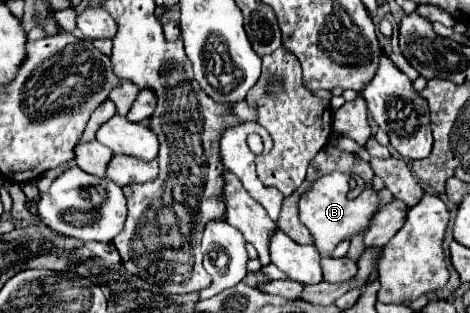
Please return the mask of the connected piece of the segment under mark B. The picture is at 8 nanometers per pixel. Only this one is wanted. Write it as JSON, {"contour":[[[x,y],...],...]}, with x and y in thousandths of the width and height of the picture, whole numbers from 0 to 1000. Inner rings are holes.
{"contour":[[[706,550],[681,575],[672,575],[655,613],[643,620],[638,633],[638,703],[643,716],[664,741],[668,754],[668,780],[677,786],[685,818],[702,818],[711,786],[736,760],[736,754],[753,754],[766,748],[787,696],[796,690],[796,677],[804,671],[804,626],[791,601],[770,607],[757,633],[745,633],[745,562],[740,556],[719,556]]]}

